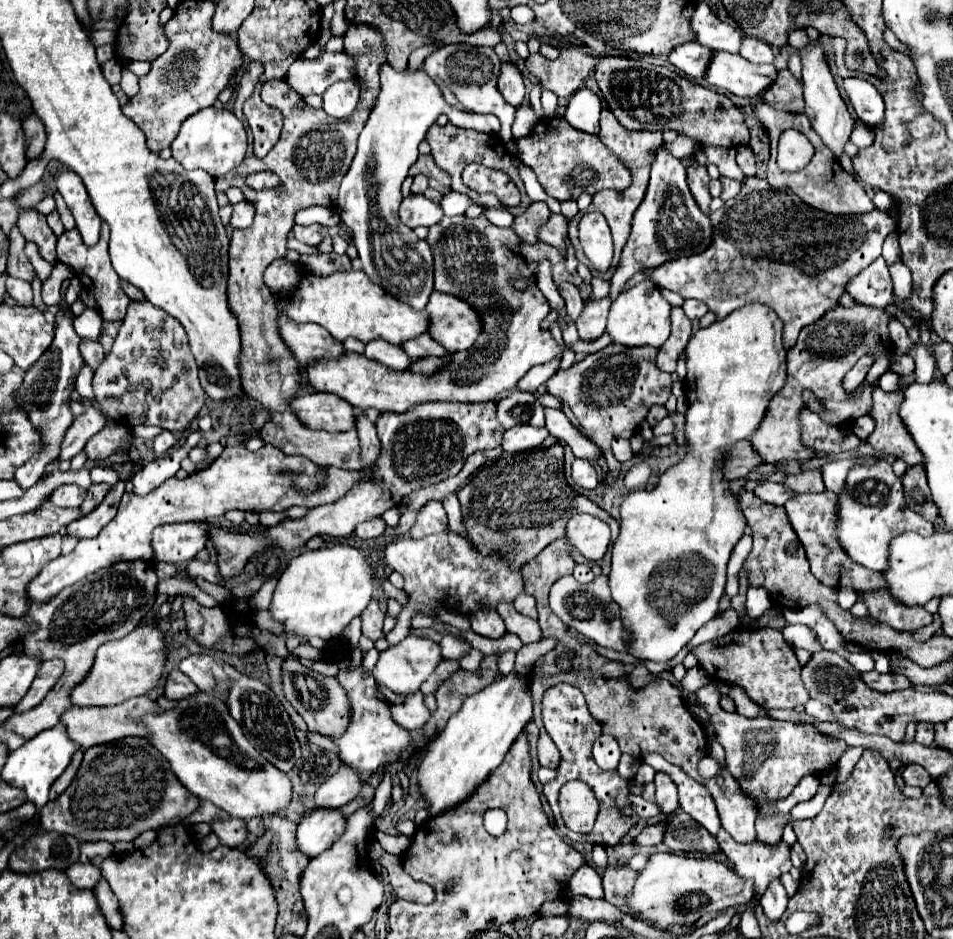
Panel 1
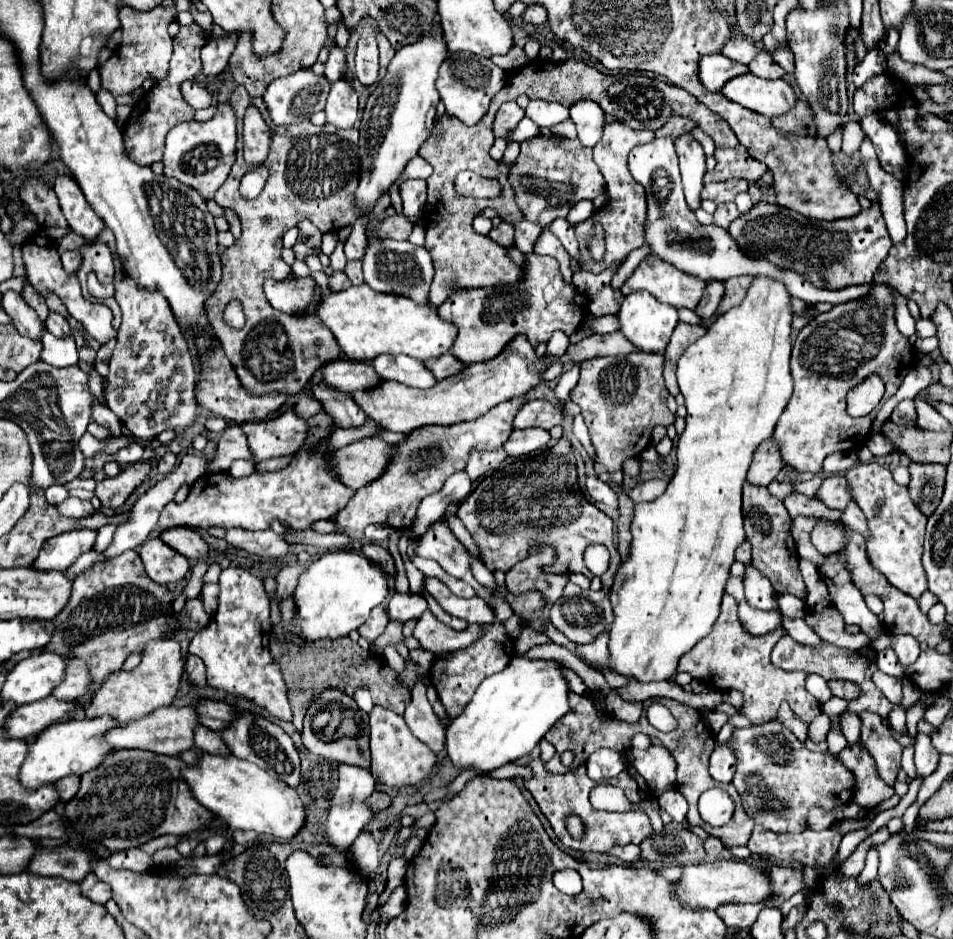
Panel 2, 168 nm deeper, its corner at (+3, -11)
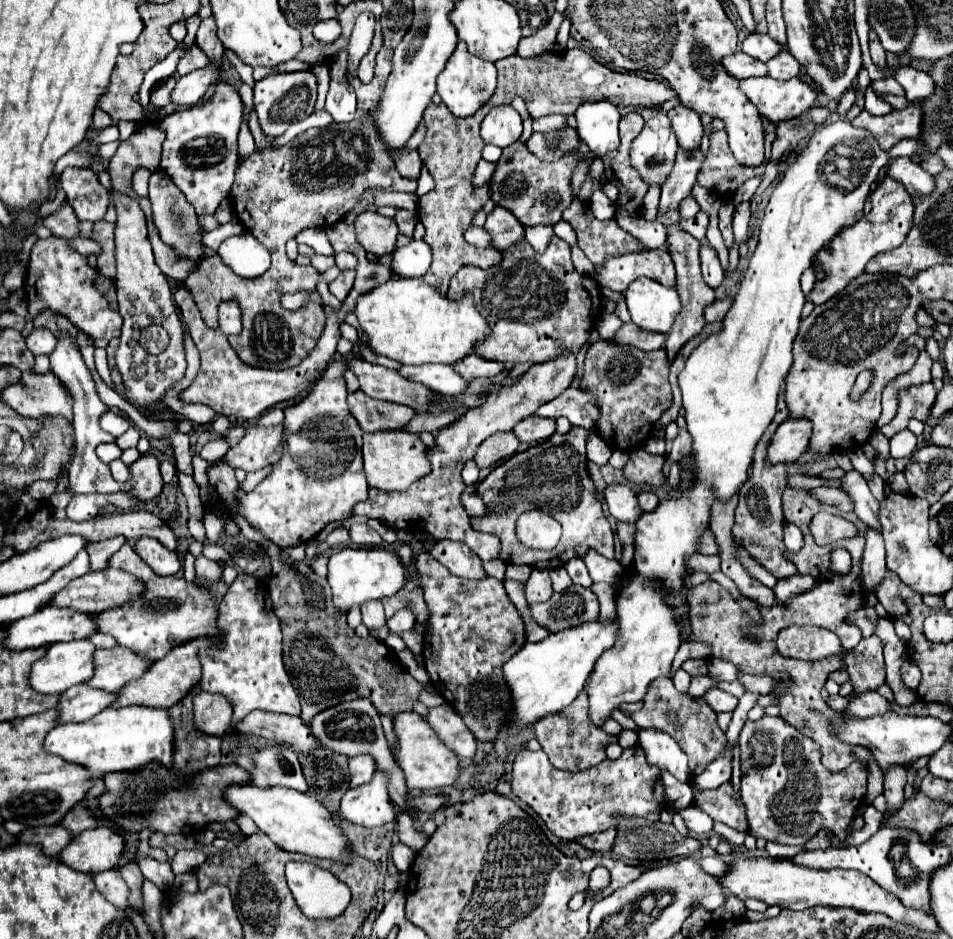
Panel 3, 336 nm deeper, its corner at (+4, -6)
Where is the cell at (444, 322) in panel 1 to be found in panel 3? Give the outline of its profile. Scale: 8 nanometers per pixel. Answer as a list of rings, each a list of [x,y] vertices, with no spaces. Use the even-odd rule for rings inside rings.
[[[553,236],[549,242],[549,248],[545,254],[537,254],[527,240],[517,242],[517,246],[511,246],[503,252],[503,262],[499,266],[493,266],[491,270],[481,270],[475,266],[463,266],[461,272],[457,272],[451,278],[447,298],[449,300],[461,300],[465,296],[473,298],[475,308],[489,324],[489,338],[483,342],[477,342],[473,348],[475,354],[487,360],[495,360],[501,364],[517,364],[517,362],[545,362],[563,352],[563,348],[577,352],[581,346],[587,344],[587,332],[593,328],[593,322],[597,314],[601,312],[601,290],[599,284],[591,276],[583,276],[575,272],[569,256],[569,244],[561,238]],[[555,336],[563,338],[563,344],[555,342]]]

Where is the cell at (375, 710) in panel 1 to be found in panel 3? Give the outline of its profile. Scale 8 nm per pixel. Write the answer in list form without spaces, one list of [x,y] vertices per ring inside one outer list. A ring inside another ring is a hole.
[[[417,712],[395,714],[393,732],[395,732],[393,754],[405,774],[407,788],[419,788],[419,790],[445,788],[457,780],[457,776],[459,776],[457,754],[453,754],[445,744],[439,742],[439,738],[429,730],[427,722],[423,722],[423,718]]]

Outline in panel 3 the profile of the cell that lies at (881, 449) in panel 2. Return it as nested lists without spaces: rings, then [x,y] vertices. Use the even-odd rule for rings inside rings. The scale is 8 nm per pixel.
[[[931,382],[927,384],[919,384],[919,386],[913,386],[905,392],[899,394],[899,410],[895,414],[895,418],[881,428],[881,432],[891,438],[893,434],[897,434],[899,430],[907,428],[907,422],[909,418],[917,418],[917,420],[927,420],[923,418],[923,414],[927,416],[933,408],[933,402],[935,402],[935,396],[937,396],[937,390]]]

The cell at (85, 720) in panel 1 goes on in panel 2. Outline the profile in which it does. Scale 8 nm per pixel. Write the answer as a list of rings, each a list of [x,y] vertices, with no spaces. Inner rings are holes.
[[[168,705],[162,709],[156,709],[154,713],[142,717],[138,721],[130,721],[124,727],[116,727],[116,729],[108,731],[106,741],[116,749],[146,749],[146,751],[154,751],[160,755],[178,755],[178,753],[194,747],[194,729],[198,725],[200,725],[198,711],[194,711],[192,705],[188,705],[188,707]]]

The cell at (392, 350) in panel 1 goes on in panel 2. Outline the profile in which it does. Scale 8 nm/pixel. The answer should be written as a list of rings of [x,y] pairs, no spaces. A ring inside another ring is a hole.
[[[380,355],[372,361],[372,367],[382,379],[398,381],[408,387],[418,387],[418,389],[430,389],[438,379],[432,375],[432,371],[418,359],[406,357],[406,355]]]

